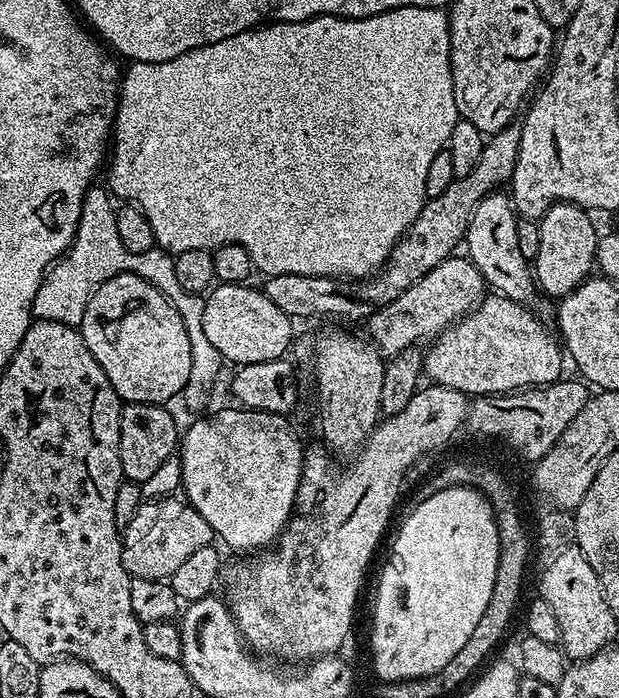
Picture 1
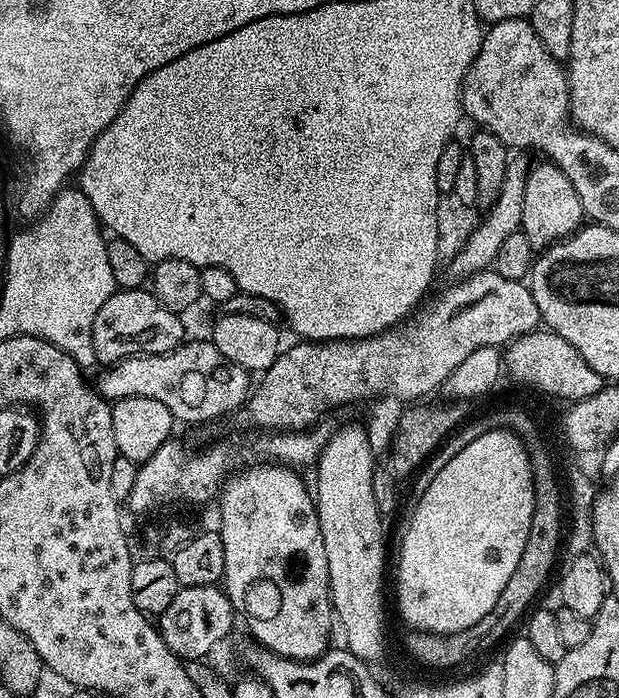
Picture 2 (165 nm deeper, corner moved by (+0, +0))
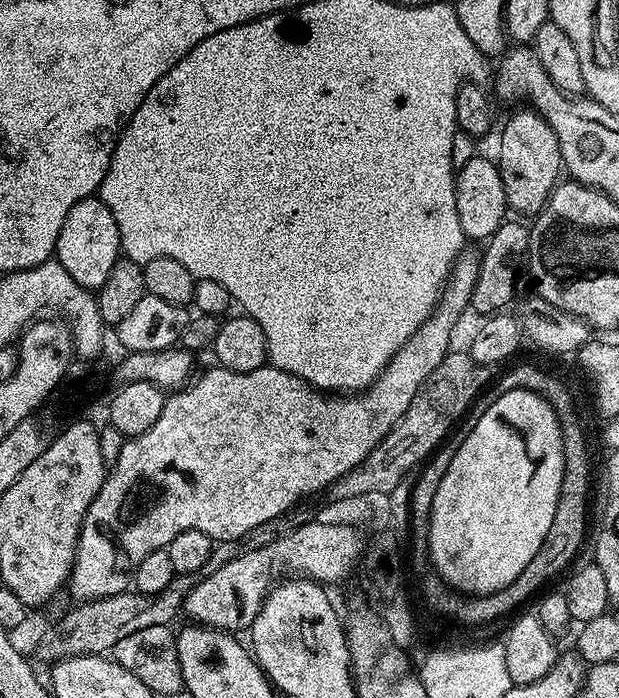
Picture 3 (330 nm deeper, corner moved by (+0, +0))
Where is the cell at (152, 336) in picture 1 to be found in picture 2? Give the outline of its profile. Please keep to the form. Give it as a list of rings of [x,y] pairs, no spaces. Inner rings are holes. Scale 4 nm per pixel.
[[[139,288],[117,290],[96,310],[92,341],[97,361],[111,366],[127,356],[153,356],[169,352],[185,339],[184,324],[180,320],[183,319],[177,313],[159,304],[151,291]]]

